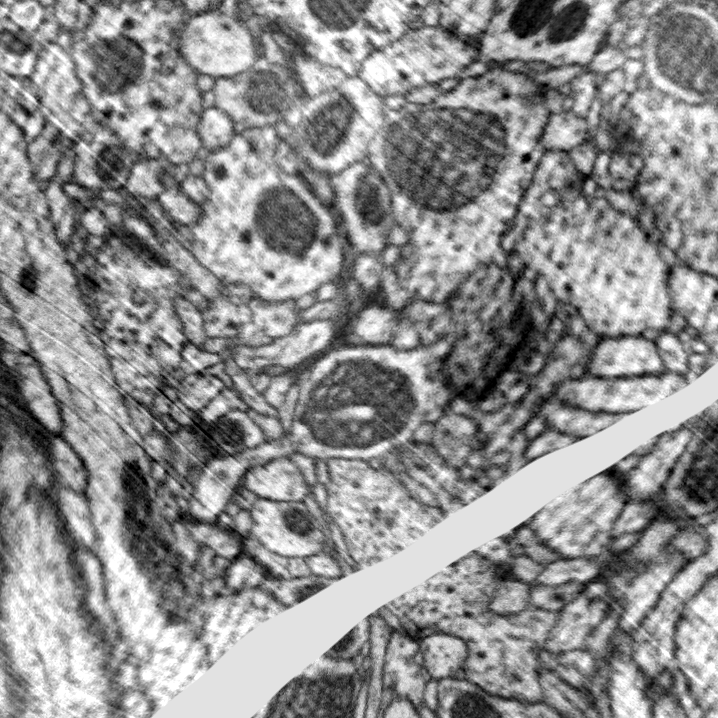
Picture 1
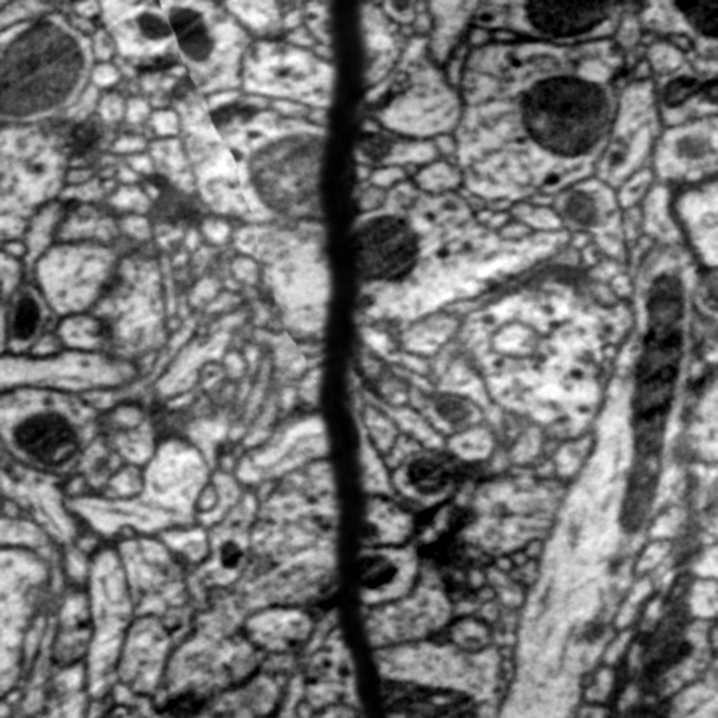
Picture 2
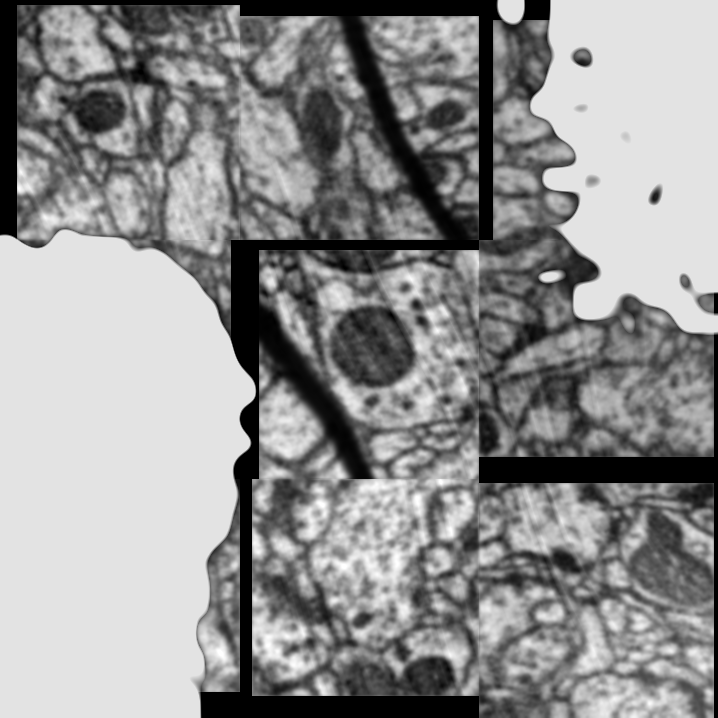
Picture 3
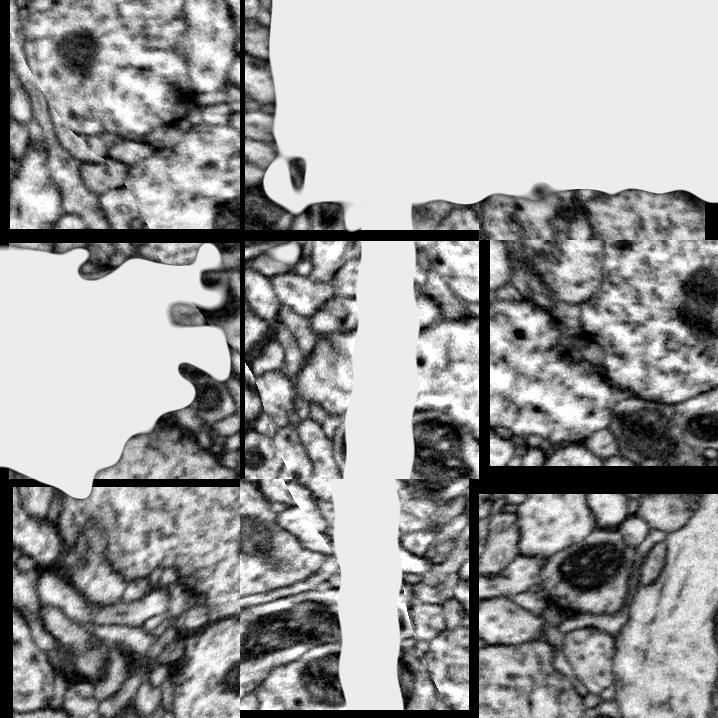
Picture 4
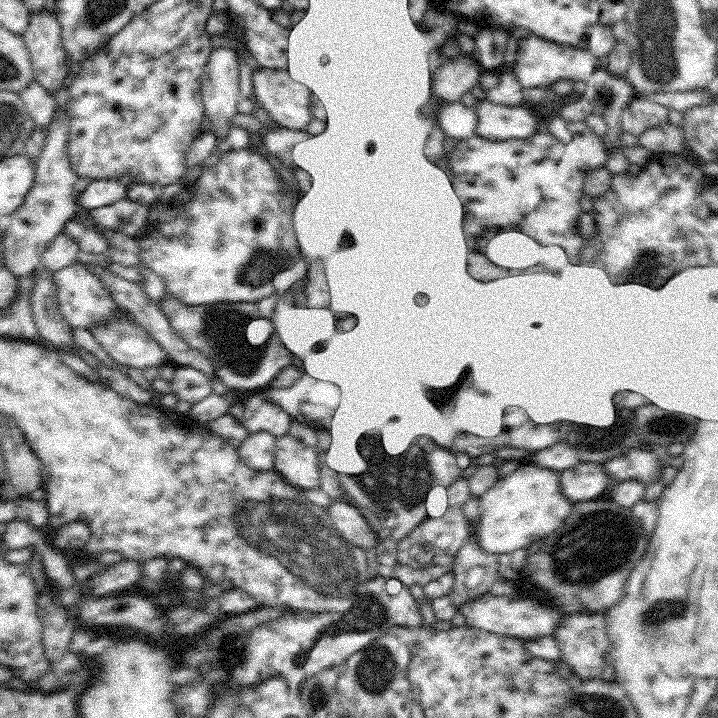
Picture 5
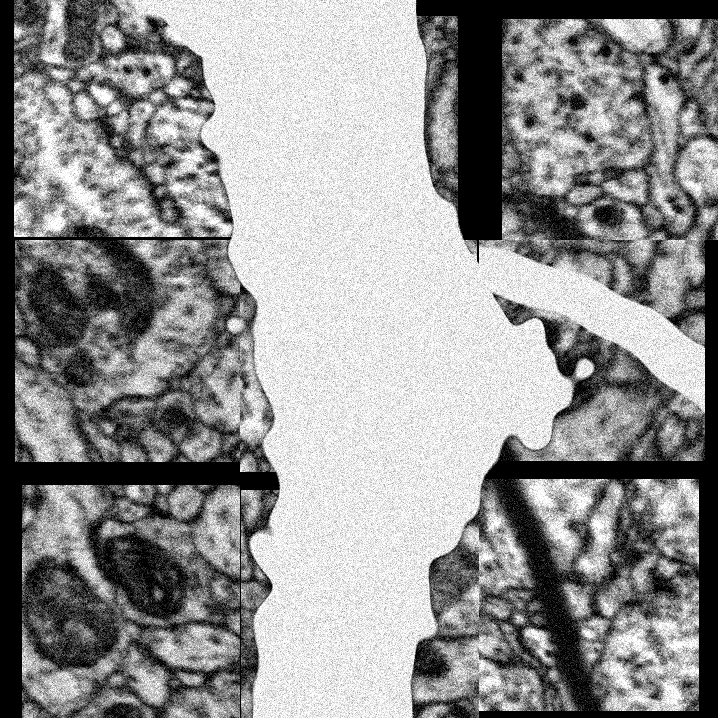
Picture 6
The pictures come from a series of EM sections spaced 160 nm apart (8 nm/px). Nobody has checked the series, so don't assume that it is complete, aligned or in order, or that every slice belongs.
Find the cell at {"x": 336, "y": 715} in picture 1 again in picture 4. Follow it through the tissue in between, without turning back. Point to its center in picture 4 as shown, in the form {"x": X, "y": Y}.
{"x": 227, "y": 672}

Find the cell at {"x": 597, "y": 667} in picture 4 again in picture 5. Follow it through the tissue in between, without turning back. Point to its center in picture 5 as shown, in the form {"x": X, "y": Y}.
{"x": 585, "y": 643}

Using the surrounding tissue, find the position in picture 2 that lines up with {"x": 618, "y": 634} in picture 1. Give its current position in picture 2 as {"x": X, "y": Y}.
{"x": 113, "y": 594}

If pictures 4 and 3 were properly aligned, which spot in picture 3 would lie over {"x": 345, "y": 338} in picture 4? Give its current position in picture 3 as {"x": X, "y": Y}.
{"x": 586, "y": 354}

